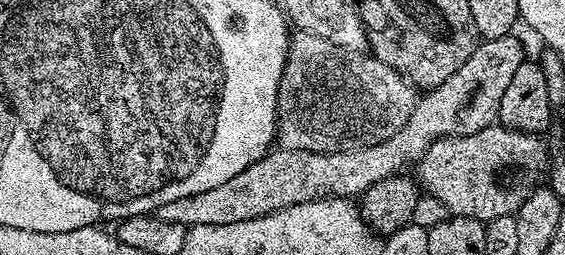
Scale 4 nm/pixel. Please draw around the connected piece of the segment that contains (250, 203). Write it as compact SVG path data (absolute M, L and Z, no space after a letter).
M517 35L482 40L471 51L471 59L451 75L439 87L428 90L418 100L417 106L411 111L411 119L391 139L387 139L378 145L352 149L351 151L335 151L334 153L316 153L315 151L295 151L294 149L274 148L251 163L235 179L227 179L227 183L219 183L219 187L211 187L211 191L199 191L199 195L183 195L183 199L175 199L171 203L163 203L163 207L155 210L155 215L163 219L163 223L179 223L183 226L190 225L222 225L223 223L241 223L247 219L262 217L268 213L278 213L280 209L286 209L289 205L298 205L304 201L314 200L318 195L332 195L334 197L356 198L367 191L371 183L379 183L379 179L387 179L400 174L404 165L412 166L421 160L427 147L435 143L439 137L462 137L463 135L475 135L475 131L483 131L488 125L494 124L499 118L499 107L503 103L503 91L511 83L515 71L527 60L527 53L521 46Z

